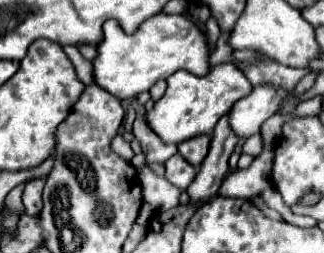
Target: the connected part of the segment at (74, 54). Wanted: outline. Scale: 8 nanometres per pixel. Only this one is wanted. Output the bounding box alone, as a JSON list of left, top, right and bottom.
[63,46,95,86]

